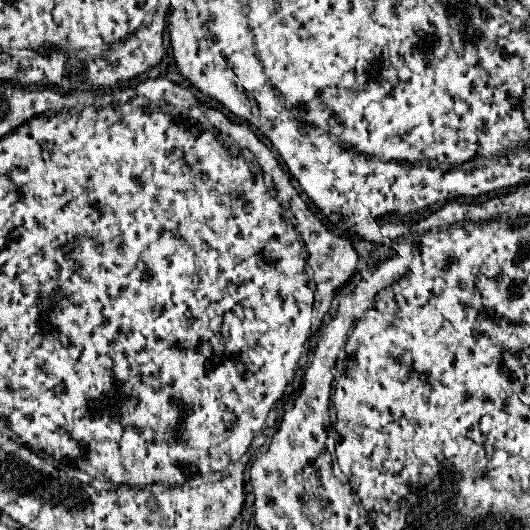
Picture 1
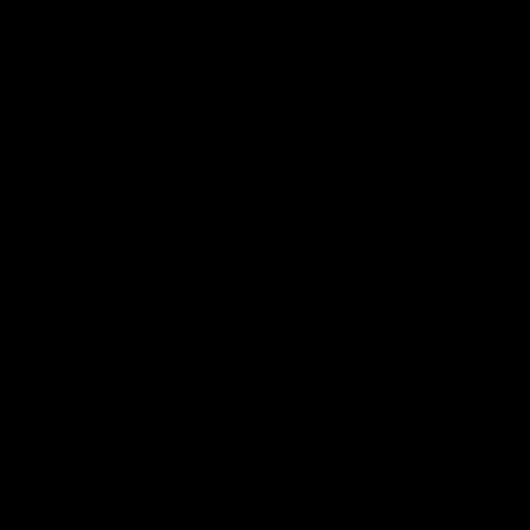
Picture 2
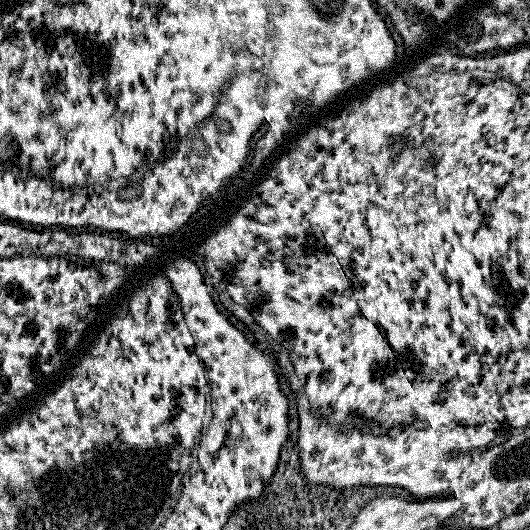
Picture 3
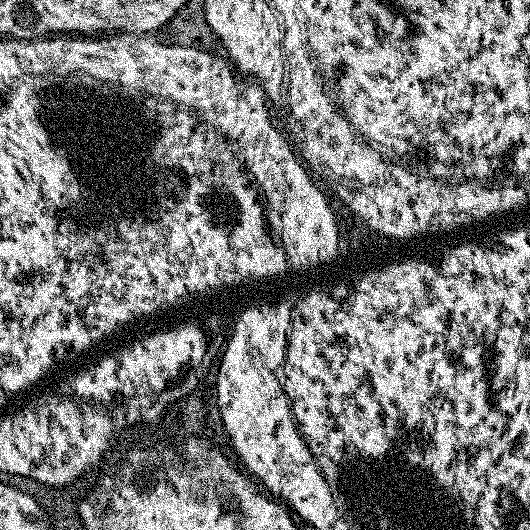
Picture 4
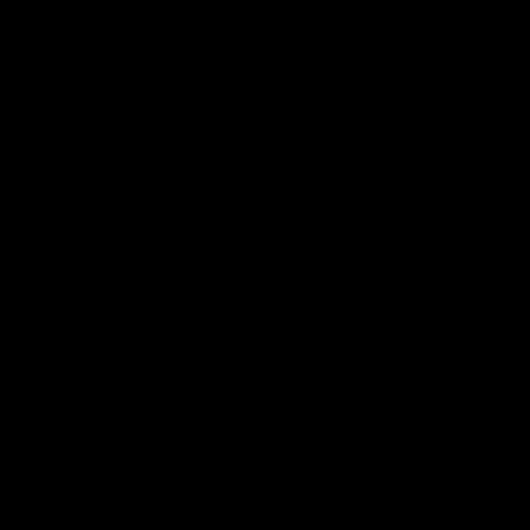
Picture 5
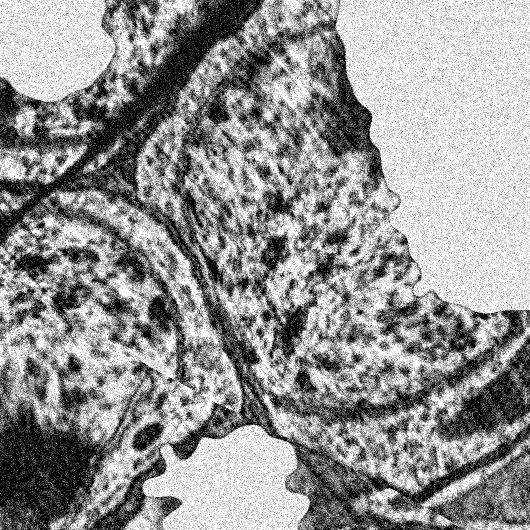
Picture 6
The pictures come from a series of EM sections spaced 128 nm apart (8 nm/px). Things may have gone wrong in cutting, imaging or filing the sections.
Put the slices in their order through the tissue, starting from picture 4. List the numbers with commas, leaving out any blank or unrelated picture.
4, 6, 3, 1

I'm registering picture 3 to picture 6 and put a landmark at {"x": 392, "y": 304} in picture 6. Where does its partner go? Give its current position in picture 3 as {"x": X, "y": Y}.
{"x": 471, "y": 351}

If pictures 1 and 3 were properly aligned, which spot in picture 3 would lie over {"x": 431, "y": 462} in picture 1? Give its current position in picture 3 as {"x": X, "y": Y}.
{"x": 115, "y": 419}

